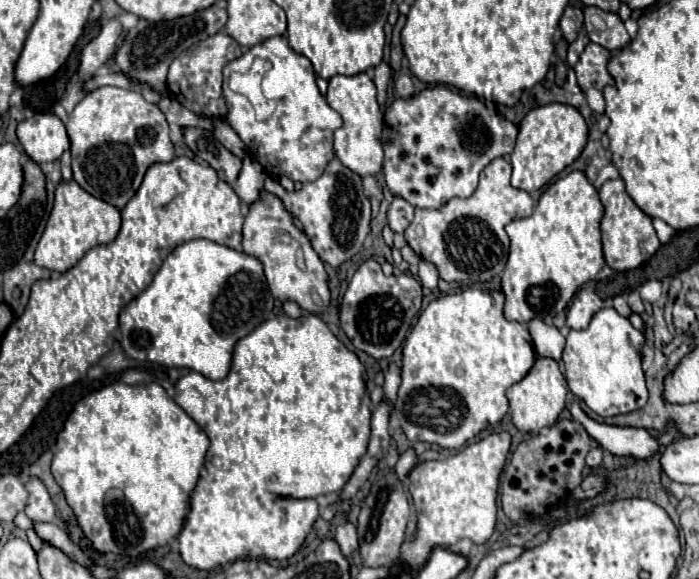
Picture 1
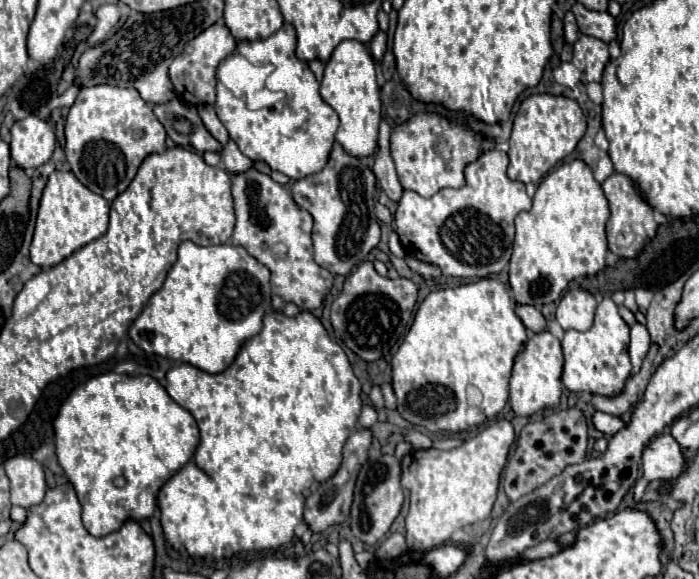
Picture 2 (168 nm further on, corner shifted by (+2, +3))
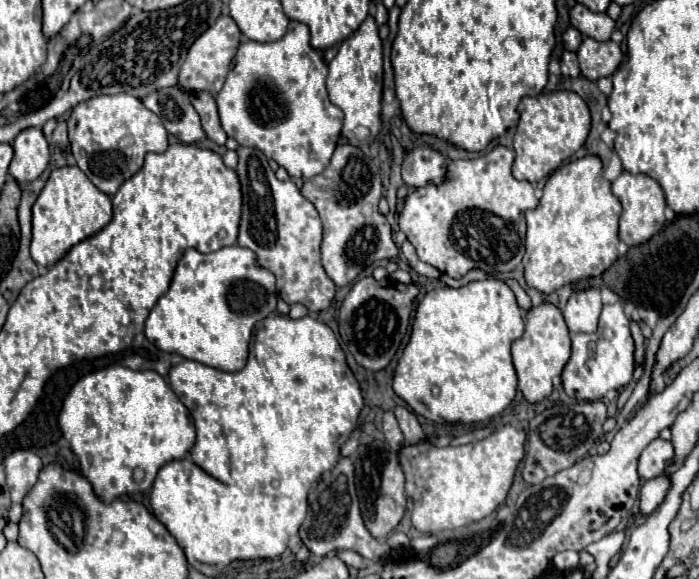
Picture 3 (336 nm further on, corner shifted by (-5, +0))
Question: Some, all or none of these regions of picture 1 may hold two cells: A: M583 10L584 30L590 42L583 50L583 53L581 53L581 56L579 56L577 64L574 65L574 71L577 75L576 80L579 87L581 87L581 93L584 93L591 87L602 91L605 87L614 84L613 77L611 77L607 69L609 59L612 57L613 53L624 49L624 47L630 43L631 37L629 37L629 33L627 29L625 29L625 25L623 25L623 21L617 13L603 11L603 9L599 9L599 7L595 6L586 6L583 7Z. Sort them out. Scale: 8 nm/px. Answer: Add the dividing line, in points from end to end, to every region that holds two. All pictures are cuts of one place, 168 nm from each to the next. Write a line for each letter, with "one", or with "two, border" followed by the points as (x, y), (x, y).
A: two, border (590, 42), (596, 42), (612, 53)

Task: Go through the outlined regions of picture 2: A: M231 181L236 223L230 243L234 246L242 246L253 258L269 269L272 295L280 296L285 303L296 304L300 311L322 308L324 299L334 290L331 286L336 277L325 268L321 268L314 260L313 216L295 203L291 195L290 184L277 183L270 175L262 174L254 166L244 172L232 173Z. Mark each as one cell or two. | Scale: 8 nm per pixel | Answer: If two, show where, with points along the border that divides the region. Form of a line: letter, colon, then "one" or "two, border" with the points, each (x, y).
A: one

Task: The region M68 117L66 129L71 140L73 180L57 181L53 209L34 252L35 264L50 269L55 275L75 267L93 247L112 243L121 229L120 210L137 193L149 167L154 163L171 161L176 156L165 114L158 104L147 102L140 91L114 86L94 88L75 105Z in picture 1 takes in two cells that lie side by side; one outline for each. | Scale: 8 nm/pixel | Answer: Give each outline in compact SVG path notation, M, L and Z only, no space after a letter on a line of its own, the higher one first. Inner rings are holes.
M104 86L88 91L68 115L72 173L92 197L122 210L137 193L151 165L175 158L169 123L158 104L147 102L140 91Z
M75 180L56 183L53 209L50 212L45 232L34 252L35 264L50 269L55 275L63 274L75 267L87 251L93 247L112 243L121 229L120 209L92 197Z

